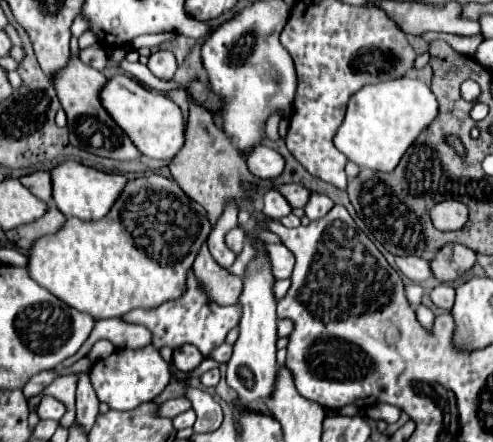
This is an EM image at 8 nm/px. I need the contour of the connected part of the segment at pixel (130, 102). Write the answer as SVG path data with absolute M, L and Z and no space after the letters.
M112 75L100 93L100 103L116 125L132 139L138 151L152 159L172 159L184 145L184 119L178 105L166 95L146 89L128 75Z

